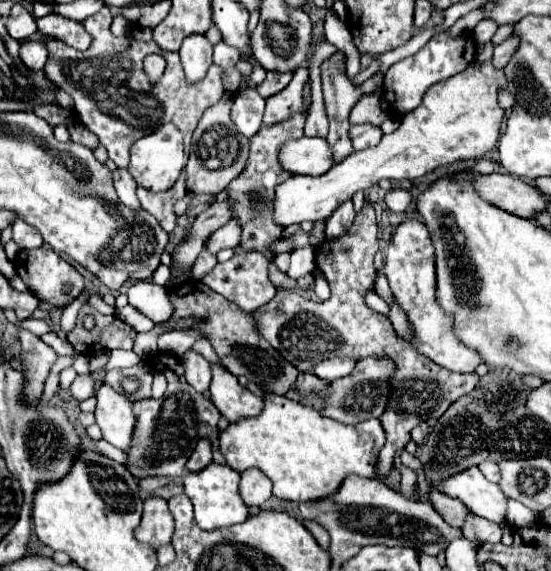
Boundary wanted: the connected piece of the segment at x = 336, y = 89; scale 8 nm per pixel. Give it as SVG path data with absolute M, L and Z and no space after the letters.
M336 50L330 58L326 58L322 62L320 70L322 70L322 92L324 92L324 102L326 102L326 114L328 114L328 120L330 120L330 134L326 136L326 140L332 146L332 154L336 154L336 162L340 162L340 158L346 158L354 150L350 134L348 134L348 128L350 128L350 122L348 122L350 110L360 100L360 96L382 88L383 75L374 75L366 80L365 84L362 84L361 87L355 87L346 78L346 74L344 74L344 70L346 70L346 54L342 50Z

